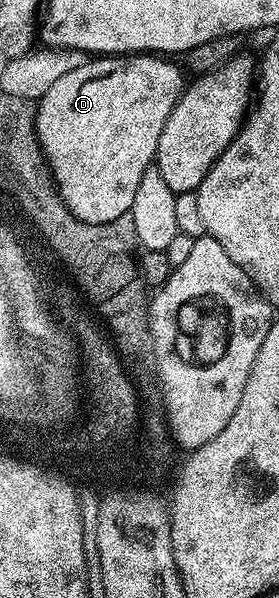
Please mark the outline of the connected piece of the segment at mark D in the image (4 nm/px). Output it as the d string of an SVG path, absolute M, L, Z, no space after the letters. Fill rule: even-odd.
M99 55L94 59L89 59L83 67L78 67L75 71L66 72L65 75L61 75L61 79L57 79L57 83L53 83L53 87L49 87L49 91L45 91L45 95L40 97L37 102L36 110L36 121L35 130L39 136L39 146L43 148L43 156L47 160L47 167L51 170L51 177L55 181L55 187L59 191L59 198L63 200L63 205L77 218L77 220L84 221L87 224L109 224L111 222L117 221L122 217L128 216L130 214L131 208L133 207L133 195L137 195L137 187L141 184L141 175L145 175L147 169L152 168L153 162L155 160L155 152L157 151L157 143L161 139L161 131L165 131L165 123L169 119L169 115L173 111L173 107L177 107L177 103L181 99L185 88L185 80L183 81L184 70L174 65L174 60L168 59L163 55Z

